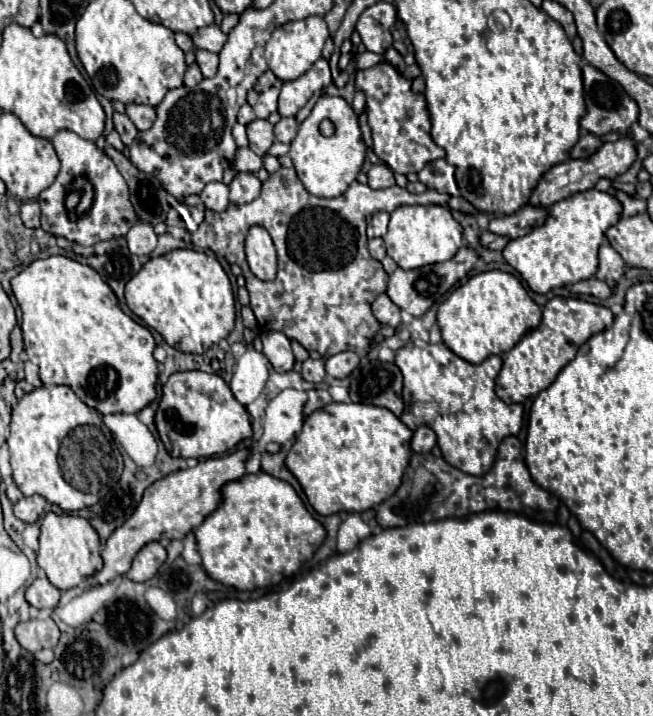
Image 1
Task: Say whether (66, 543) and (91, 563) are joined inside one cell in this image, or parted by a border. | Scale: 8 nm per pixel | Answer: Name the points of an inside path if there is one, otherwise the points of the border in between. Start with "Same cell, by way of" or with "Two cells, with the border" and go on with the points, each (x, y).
Same cell, by way of (90, 564)

